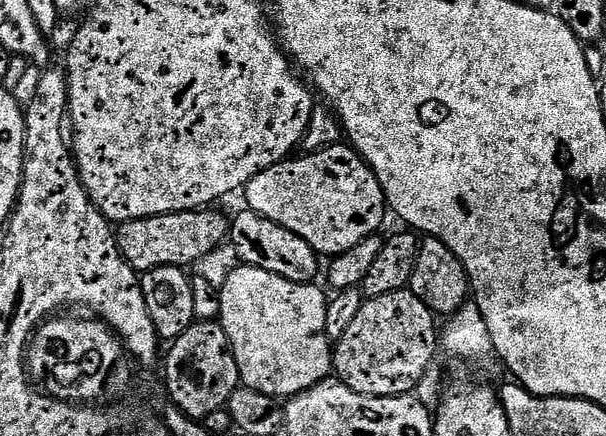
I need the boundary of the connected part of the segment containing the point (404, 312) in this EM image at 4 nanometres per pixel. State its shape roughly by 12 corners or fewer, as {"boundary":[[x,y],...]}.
{"boundary":[[407,287],[368,298],[333,373],[372,397],[414,392],[439,349]]}

